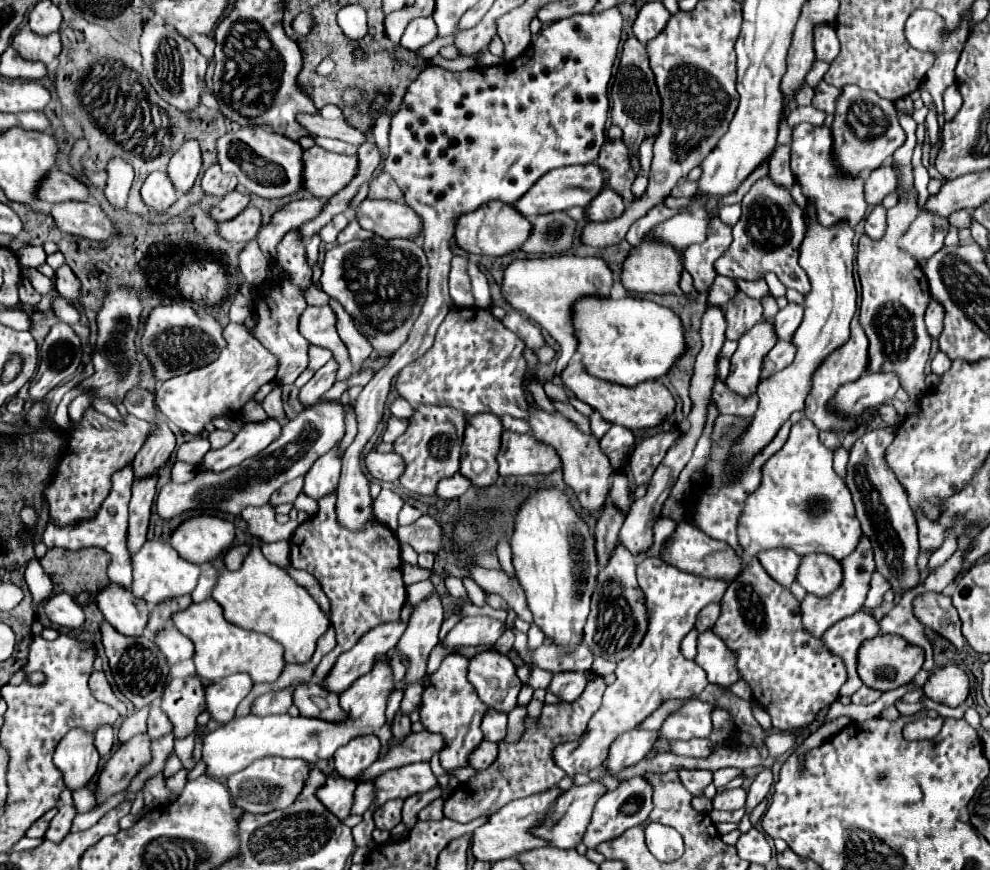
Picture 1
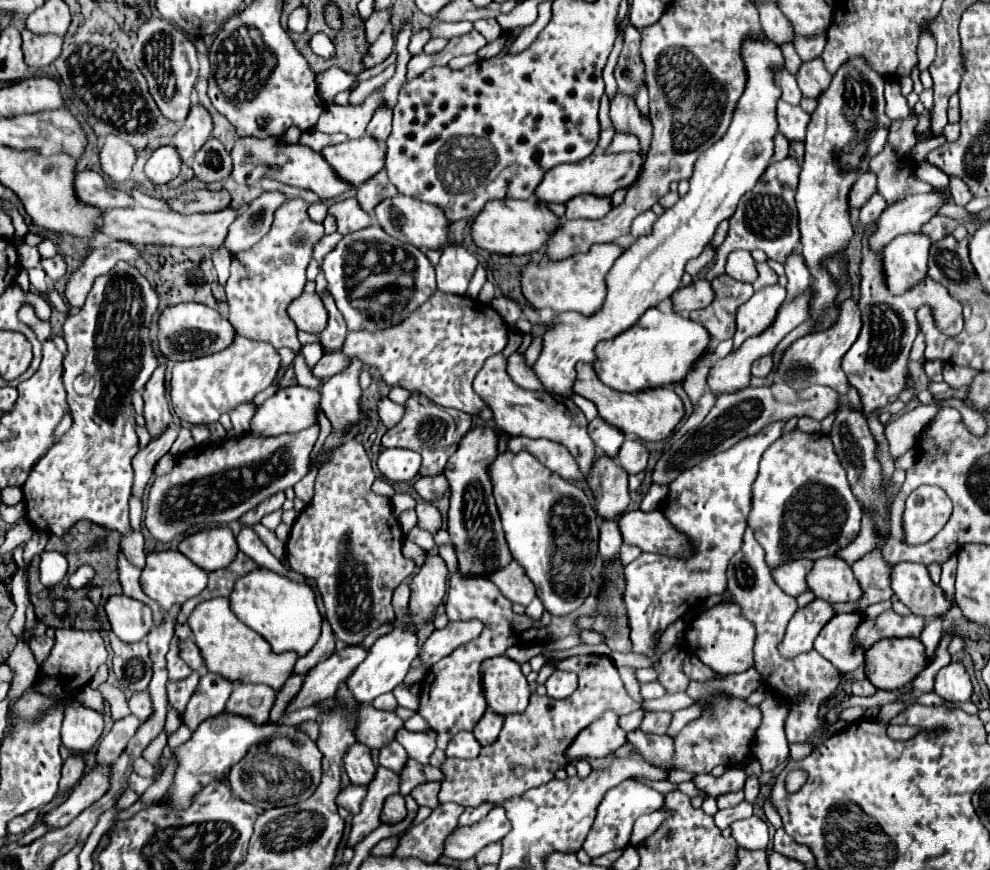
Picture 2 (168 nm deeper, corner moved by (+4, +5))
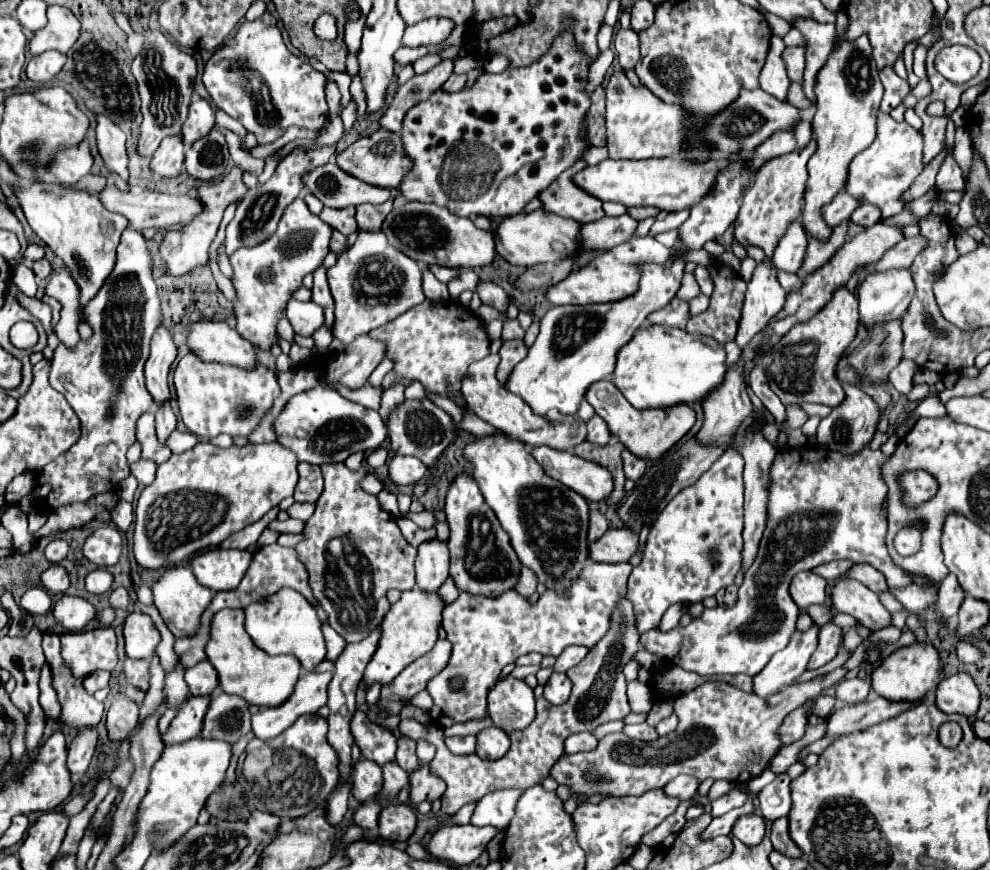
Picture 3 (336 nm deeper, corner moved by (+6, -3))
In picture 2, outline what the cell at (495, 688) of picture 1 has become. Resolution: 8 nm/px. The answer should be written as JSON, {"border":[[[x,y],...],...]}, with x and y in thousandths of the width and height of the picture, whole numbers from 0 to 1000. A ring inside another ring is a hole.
{"border":[[[500,754],[500,756],[492,756],[486,763],[486,775],[488,775],[488,795],[492,802],[492,809],[506,823],[518,821],[518,818],[526,818],[528,814],[532,814],[534,807],[534,786],[532,779],[526,775],[526,766],[518,759],[514,759],[512,754]]]}

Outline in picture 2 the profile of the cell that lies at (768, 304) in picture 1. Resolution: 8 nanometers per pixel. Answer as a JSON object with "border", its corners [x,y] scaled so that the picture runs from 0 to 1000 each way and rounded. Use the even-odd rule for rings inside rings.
{"border":[[[767,303],[767,320],[761,324],[761,333],[769,333],[773,329],[783,329],[785,326],[785,315],[777,308],[777,303]]]}

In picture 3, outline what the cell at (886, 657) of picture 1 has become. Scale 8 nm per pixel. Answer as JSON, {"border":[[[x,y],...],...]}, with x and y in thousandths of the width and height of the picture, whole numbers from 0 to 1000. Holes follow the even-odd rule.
{"border":[[[920,740],[904,747],[884,772],[880,775],[882,793],[902,807],[926,807],[932,805],[938,793],[944,793],[951,784],[951,756],[940,740]]]}

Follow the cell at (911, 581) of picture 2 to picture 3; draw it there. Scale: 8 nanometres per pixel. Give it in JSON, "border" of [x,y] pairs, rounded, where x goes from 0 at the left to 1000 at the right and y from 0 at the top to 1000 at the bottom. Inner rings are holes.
{"border":[[[831,513],[787,520],[781,533],[781,559],[777,561],[775,607],[767,634],[746,674],[742,697],[712,699],[698,717],[682,720],[674,726],[660,722],[647,729],[647,743],[672,761],[686,763],[708,777],[746,772],[763,777],[783,749],[797,740],[805,724],[803,715],[809,701],[797,683],[799,664],[805,657],[821,655],[827,648],[839,646],[839,641],[856,641],[876,646],[892,657],[898,676],[922,671],[914,655],[902,651],[894,630],[894,554],[890,554],[888,545],[894,526],[890,517],[878,513],[866,522],[839,520]]]}

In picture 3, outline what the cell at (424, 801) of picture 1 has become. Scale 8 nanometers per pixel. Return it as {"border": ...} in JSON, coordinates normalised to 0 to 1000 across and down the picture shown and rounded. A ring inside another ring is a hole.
{"border":[[[405,846],[403,851],[401,851],[401,876],[403,876],[403,880],[405,883],[409,883],[411,887],[417,887],[425,876],[421,874],[421,869],[419,869],[419,857],[421,857],[421,853],[419,851],[415,851],[415,848],[411,848],[411,846]]]}

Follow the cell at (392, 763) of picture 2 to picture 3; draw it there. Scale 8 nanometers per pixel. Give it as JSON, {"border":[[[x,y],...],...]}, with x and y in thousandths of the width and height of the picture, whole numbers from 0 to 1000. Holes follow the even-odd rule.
{"border":[[[361,816],[357,821],[355,841],[359,855],[365,860],[365,867],[371,874],[379,874],[383,880],[399,874],[399,862],[401,862],[399,844],[383,832],[377,832],[369,818]]]}

